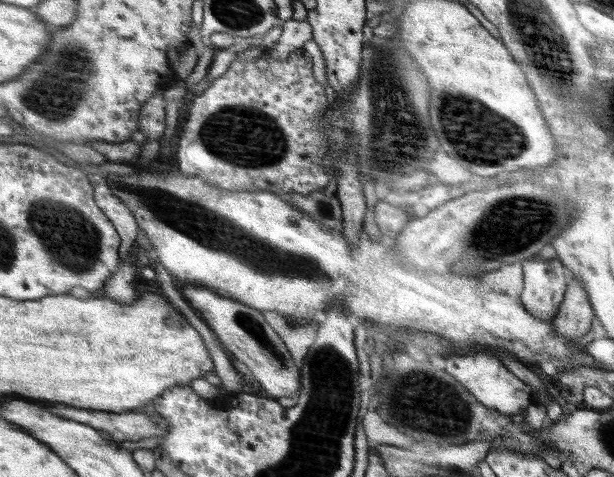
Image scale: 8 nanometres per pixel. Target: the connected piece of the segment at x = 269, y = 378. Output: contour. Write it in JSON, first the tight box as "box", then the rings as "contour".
{"box":[183,284,300,397],"contour":[[[187,284],[183,287],[185,301],[202,315],[205,323],[213,329],[222,346],[235,358],[247,365],[254,379],[271,395],[278,397],[297,397],[300,392],[300,370],[293,363],[290,351],[275,330],[266,322],[261,310],[244,304],[239,300],[220,296],[206,287]]]}

